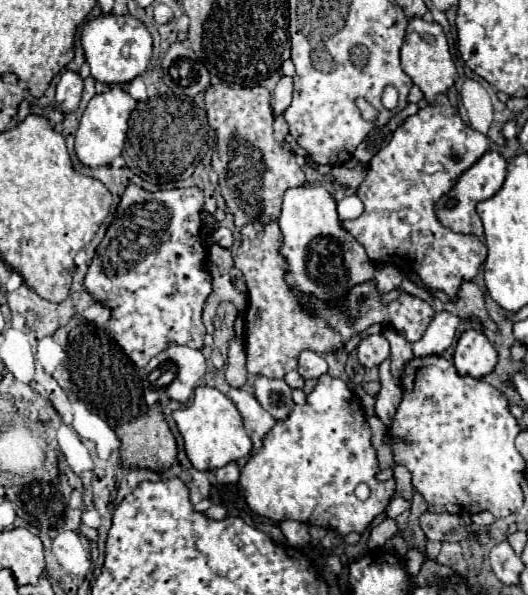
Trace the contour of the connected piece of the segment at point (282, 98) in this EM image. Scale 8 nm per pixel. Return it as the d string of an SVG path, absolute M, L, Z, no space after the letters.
M283 76L279 80L279 84L275 86L275 90L273 90L273 104L271 106L273 106L275 114L285 112L285 108L289 106L289 100L291 100L291 92L293 92L293 80Z

